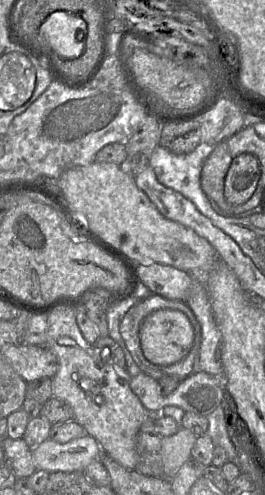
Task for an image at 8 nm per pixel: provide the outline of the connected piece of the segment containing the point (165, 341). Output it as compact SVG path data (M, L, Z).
M160 309L142 321L139 340L145 358L158 366L181 361L194 343L194 329L189 319L175 309Z

